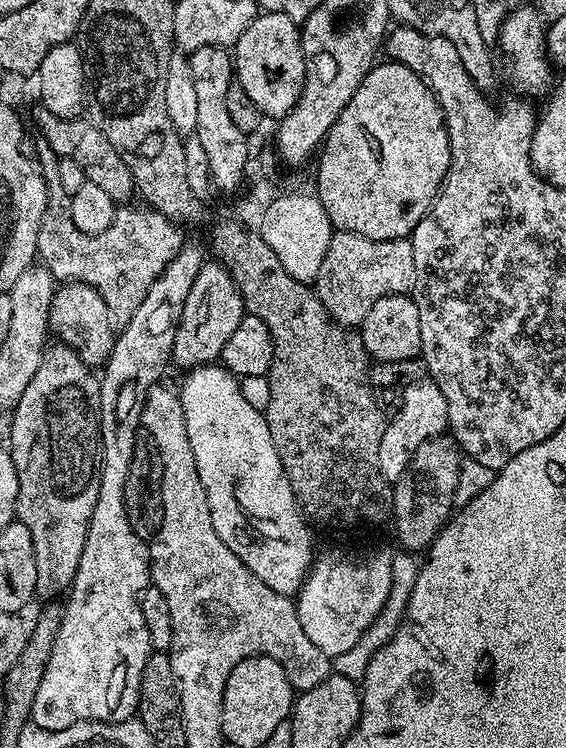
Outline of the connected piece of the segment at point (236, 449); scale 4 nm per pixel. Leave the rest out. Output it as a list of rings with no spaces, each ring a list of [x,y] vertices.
[[[215,363],[206,364],[191,369],[185,376],[188,377],[185,378],[184,385],[178,388],[178,395],[182,402],[182,414],[186,418],[186,434],[190,437],[190,448],[194,450],[194,460],[198,462],[198,476],[202,478],[202,490],[206,490],[206,502],[210,502],[210,522],[214,522],[214,530],[218,530],[218,538],[222,538],[222,542],[226,542],[226,546],[230,546],[230,550],[234,550],[238,559],[262,582],[266,582],[266,586],[270,586],[270,590],[283,596],[295,597],[304,587],[304,578],[314,563],[312,536],[308,533],[307,526],[309,527],[309,525],[297,505],[294,490],[290,486],[282,462],[278,458],[278,450],[274,450],[274,438],[270,438],[270,430],[268,423],[264,420],[263,411],[250,406],[250,402],[246,402],[246,398],[240,393],[240,380],[223,366],[217,366]]]

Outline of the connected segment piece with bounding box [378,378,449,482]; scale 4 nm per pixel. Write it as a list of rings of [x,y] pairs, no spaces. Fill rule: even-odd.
[[[430,378],[414,382],[414,386],[410,386],[400,399],[394,415],[385,423],[382,443],[378,446],[378,470],[382,478],[389,482],[399,480],[400,475],[410,466],[418,446],[441,435],[448,427],[448,403],[442,390],[438,390]]]

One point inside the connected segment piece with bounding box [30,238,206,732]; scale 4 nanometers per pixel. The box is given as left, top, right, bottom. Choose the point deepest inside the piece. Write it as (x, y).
(94, 673)

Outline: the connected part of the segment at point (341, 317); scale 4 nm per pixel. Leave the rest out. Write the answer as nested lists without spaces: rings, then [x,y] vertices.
[[[336,230],[330,238],[320,277],[314,282],[314,291],[336,323],[359,326],[378,298],[411,293],[415,281],[411,239],[375,240]]]

